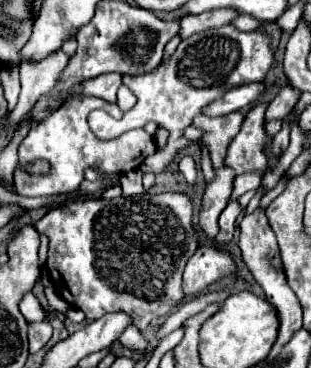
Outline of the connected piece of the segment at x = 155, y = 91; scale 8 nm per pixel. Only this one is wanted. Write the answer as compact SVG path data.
M222 26L200 34L192 34L190 38L182 40L176 52L168 60L160 62L152 72L126 76L128 88L138 96L136 106L130 112L126 112L120 120L113 119L103 110L92 111L88 116L90 130L102 140L110 140L126 130L140 128L150 120L154 120L158 126L164 126L170 132L166 146L158 148L158 154L148 156L140 166L142 172L160 174L174 162L176 154L182 148L188 148L192 144L184 138L184 128L188 128L192 120L202 114L204 106L222 98L228 90L236 86L248 82L262 82L272 64L272 38L260 30L242 32L234 26Z

